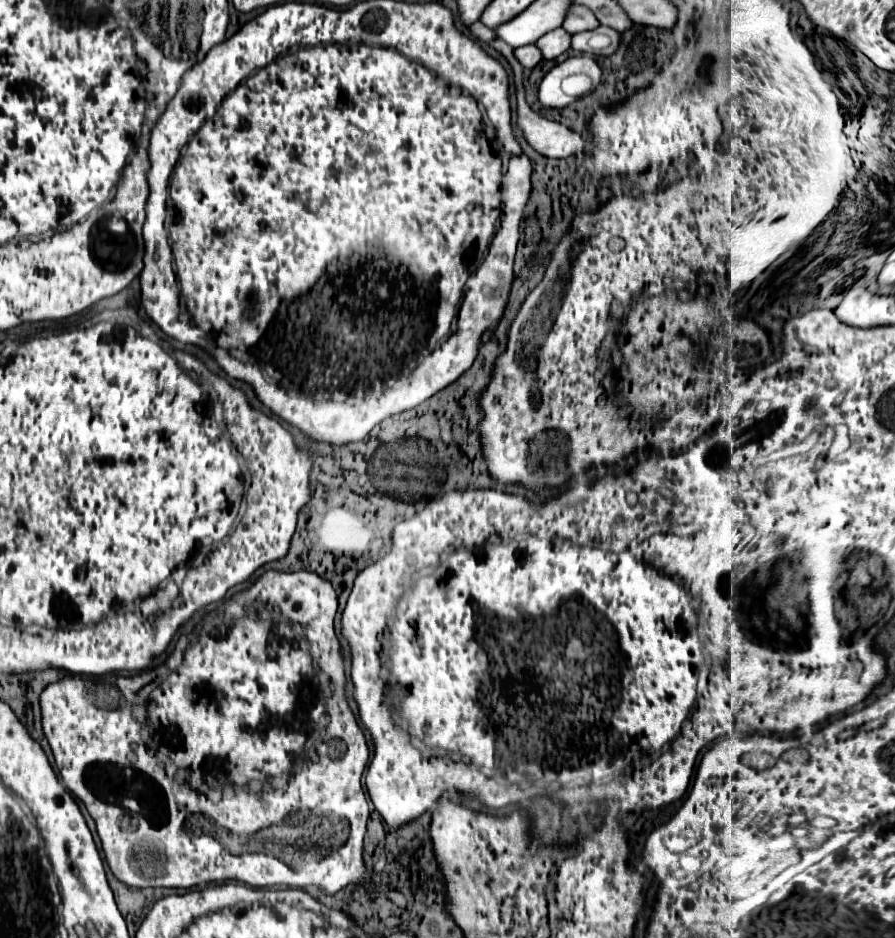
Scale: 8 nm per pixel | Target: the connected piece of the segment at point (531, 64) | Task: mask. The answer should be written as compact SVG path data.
M529 44L529 46L517 48L517 50L515 50L515 58L519 60L519 64L521 64L525 70L533 70L533 68L539 64L539 60L541 60L541 52L539 52L533 44Z

